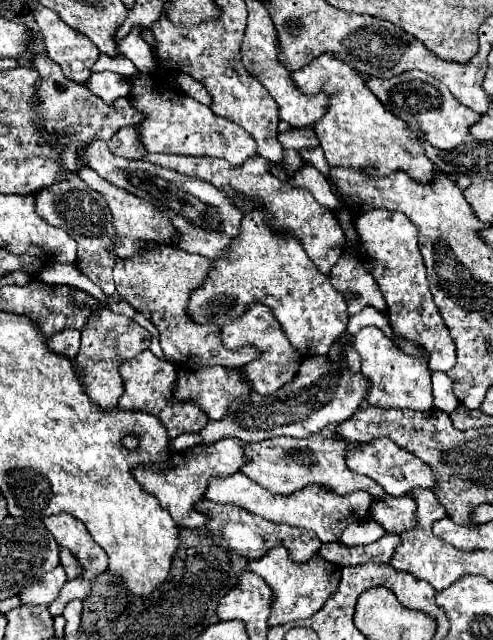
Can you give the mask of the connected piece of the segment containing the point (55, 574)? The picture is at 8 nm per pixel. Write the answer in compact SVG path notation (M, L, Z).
M57 566L55 570L47 572L45 578L41 578L39 582L35 582L27 590L23 590L19 594L19 598L21 598L23 604L35 604L35 606L37 604L45 604L47 606L47 604L51 604L59 596L59 592L61 592L65 582L67 582L65 570L61 566Z

